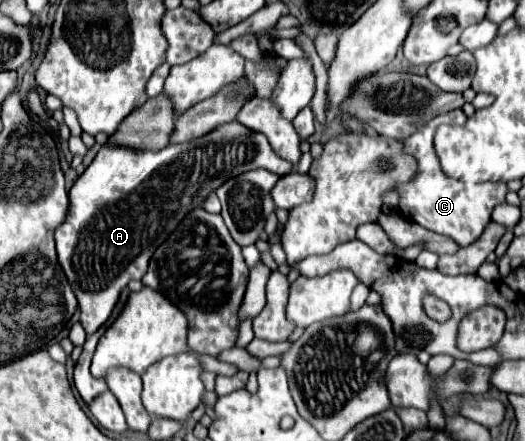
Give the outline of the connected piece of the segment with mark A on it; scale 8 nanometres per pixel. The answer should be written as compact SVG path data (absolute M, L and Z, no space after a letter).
M239 121L219 125L193 143L171 143L159 151L139 151L133 147L105 143L91 165L71 187L67 217L55 229L57 257L77 295L81 311L79 321L83 329L87 333L95 333L111 317L121 291L129 285L129 281L141 279L147 273L149 259L153 257L157 245L165 243L165 239L173 233L173 229L177 229L187 213L199 209L203 201L227 179L251 169L267 169L277 175L287 175L293 171L293 167L287 165L285 159L273 153L263 133L251 131Z

